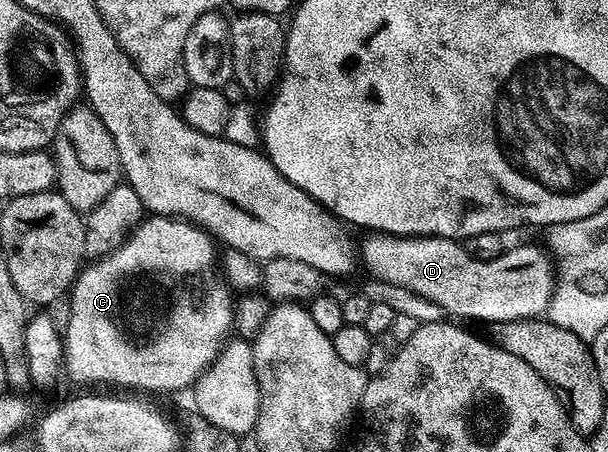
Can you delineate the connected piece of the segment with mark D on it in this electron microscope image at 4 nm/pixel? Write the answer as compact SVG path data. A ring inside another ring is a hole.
M369 233L365 242L361 241L358 246L358 258L361 263L368 265L368 270L372 273L373 279L389 282L390 284L398 284L398 288L406 288L410 292L414 292L418 296L424 296L426 300L434 300L434 304L438 304L444 309L445 315L451 316L453 319L473 318L476 322L492 322L491 324L499 324L502 322L523 322L525 320L536 320L547 311L550 300L552 299L552 287L554 285L554 274L550 269L550 258L543 249L540 250L536 246L512 246L509 245L503 254L499 254L494 260L478 260L472 258L465 252L463 245L459 241L450 238L400 238L396 234L377 234Z

